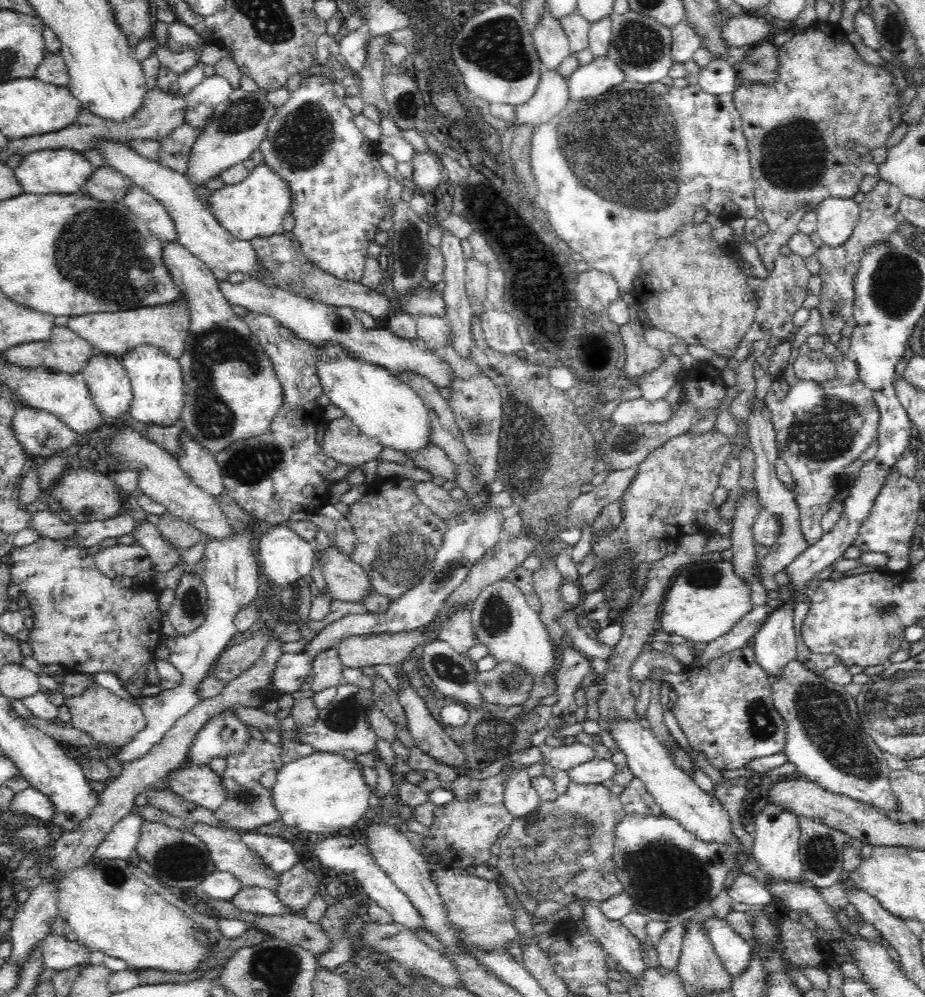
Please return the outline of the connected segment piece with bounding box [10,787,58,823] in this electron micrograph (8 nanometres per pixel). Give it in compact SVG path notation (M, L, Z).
M32 787L15 793L10 805L13 810L30 814L32 817L38 818L40 822L49 823L54 814L58 812L50 796L46 796L43 792Z

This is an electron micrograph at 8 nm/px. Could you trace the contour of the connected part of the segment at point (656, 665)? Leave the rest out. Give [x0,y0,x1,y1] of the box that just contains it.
[628,647,685,683]

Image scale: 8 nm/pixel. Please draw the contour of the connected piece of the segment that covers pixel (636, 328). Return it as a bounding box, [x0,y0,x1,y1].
[619,318,665,378]

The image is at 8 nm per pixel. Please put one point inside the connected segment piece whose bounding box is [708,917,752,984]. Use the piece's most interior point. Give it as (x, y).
(734, 954)

